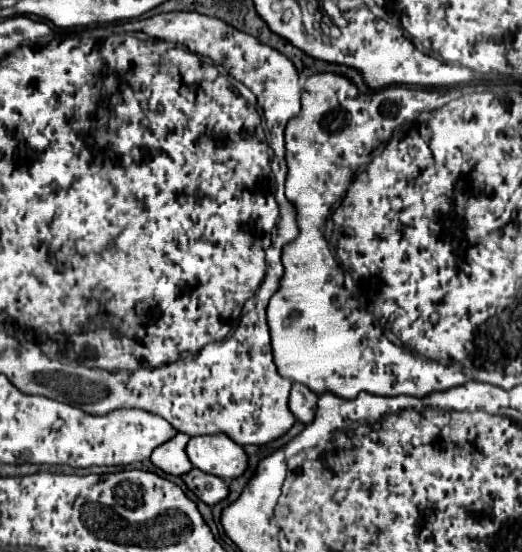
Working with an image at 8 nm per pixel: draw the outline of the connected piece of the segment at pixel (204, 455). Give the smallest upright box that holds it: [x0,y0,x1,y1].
[186,435,248,481]

